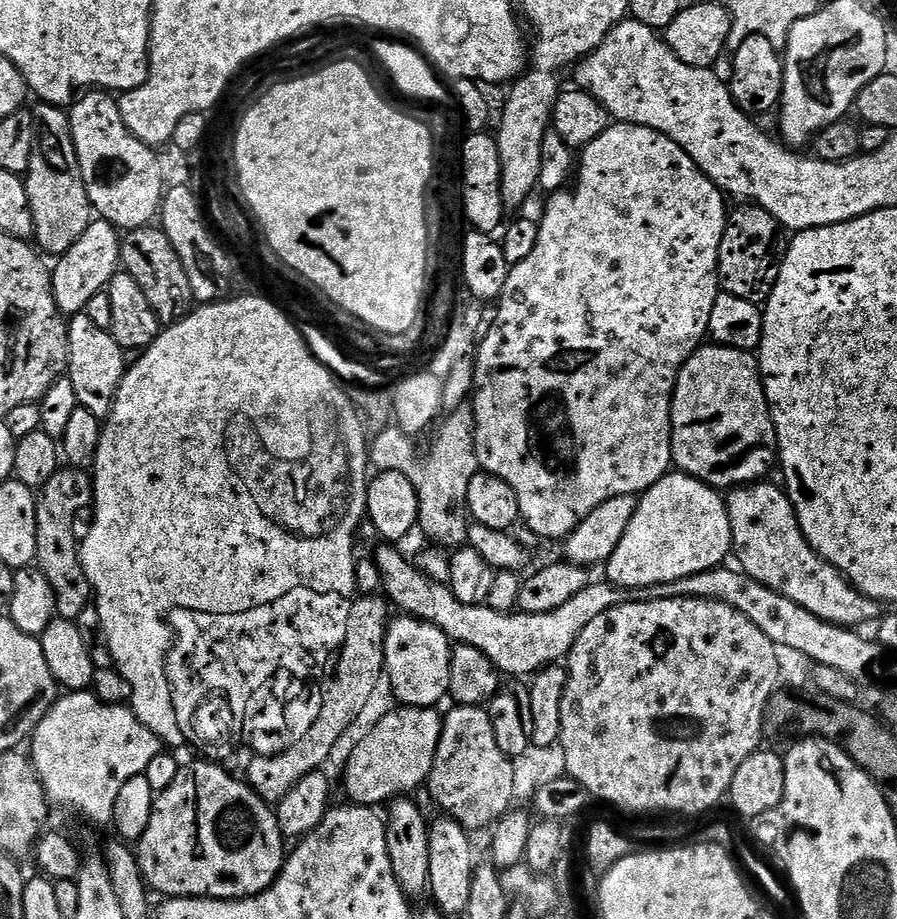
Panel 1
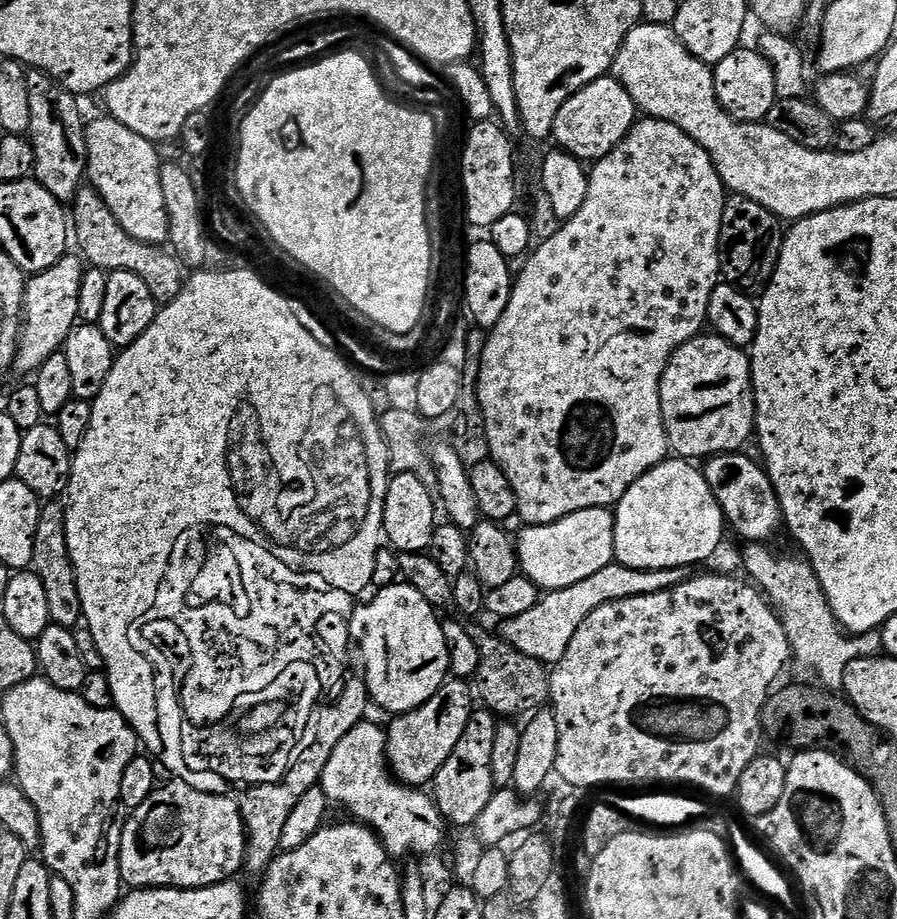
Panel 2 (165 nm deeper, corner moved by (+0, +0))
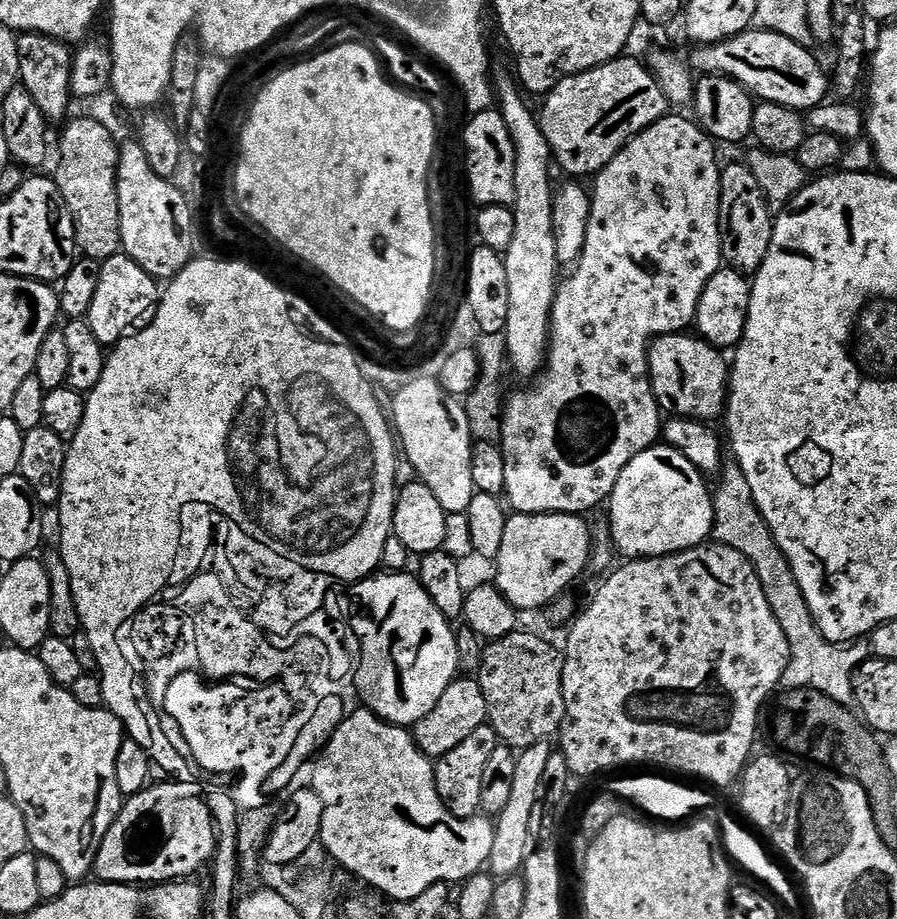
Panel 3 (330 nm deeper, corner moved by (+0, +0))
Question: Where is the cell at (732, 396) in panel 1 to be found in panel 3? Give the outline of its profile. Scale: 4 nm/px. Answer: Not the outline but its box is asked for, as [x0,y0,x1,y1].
[648,334,730,422]

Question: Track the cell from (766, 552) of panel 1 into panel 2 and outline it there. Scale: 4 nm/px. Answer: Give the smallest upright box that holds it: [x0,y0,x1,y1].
[702,454,782,542]

